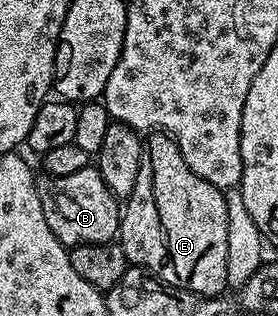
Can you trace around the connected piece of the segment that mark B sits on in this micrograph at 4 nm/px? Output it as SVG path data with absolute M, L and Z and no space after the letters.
M91 165L80 169L80 173L72 173L68 177L42 177L38 181L40 201L44 205L44 217L48 221L48 229L56 233L58 240L67 249L79 247L81 243L109 243L118 234L120 222L120 203L114 194L104 185L104 177L100 177L97 166Z

